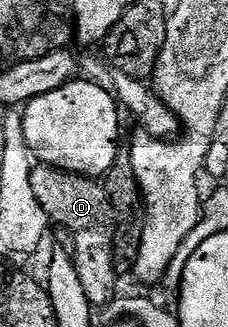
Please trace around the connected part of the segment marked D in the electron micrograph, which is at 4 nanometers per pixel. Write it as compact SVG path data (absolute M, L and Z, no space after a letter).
M38 164L31 169L32 192L36 192L36 200L44 208L47 219L58 226L63 226L74 241L72 257L76 264L76 276L80 276L80 284L84 288L84 296L88 296L91 307L101 308L115 297L114 285L120 278L120 272L114 267L114 209L106 195L106 187L101 181L85 178L83 174L70 174L67 170L58 170L54 166Z

